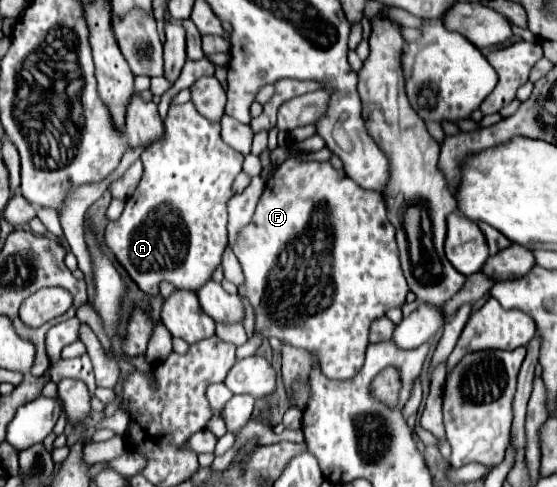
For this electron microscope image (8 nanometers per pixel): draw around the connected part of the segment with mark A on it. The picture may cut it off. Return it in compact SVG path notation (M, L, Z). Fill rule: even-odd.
M192 103L170 107L164 129L162 139L154 141L140 157L144 175L130 201L126 201L120 219L106 225L106 245L138 287L150 295L158 293L160 281L170 281L182 289L198 289L200 283L212 277L228 245L228 201L234 195L232 183L244 163L244 157L220 139L220 123L206 121L206 117L194 111Z

